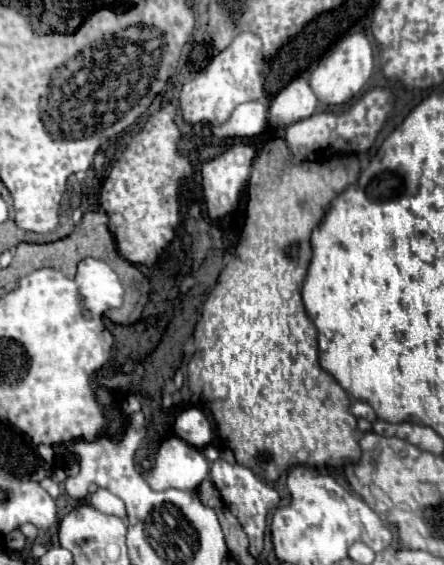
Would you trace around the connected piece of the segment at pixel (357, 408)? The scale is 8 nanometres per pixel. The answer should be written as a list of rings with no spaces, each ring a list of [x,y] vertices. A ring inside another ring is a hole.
[[[355,400],[355,402],[353,402],[351,412],[353,412],[357,418],[367,418],[369,422],[375,422],[375,420],[377,420],[377,416],[375,416],[373,408],[371,408],[369,404],[365,404],[365,402],[359,402],[359,400]]]

